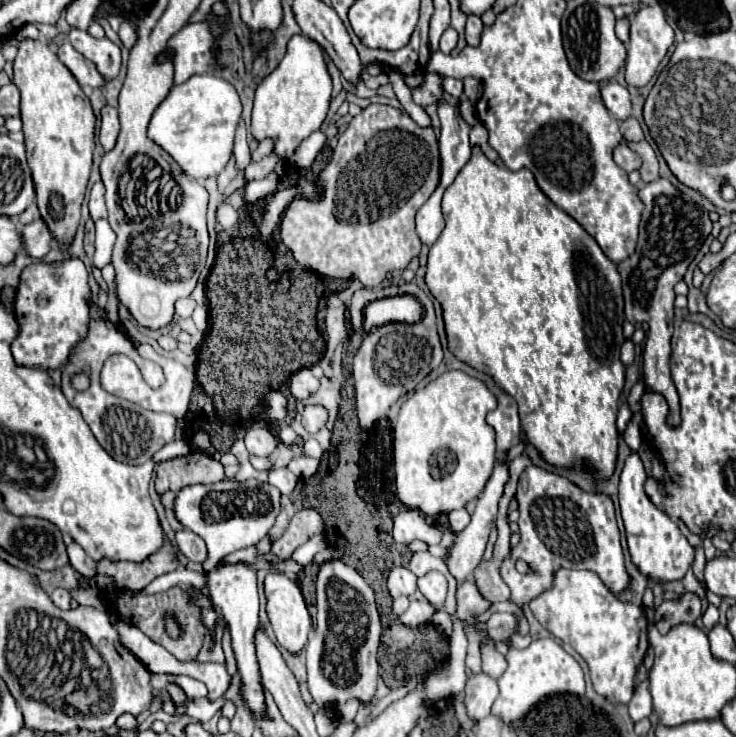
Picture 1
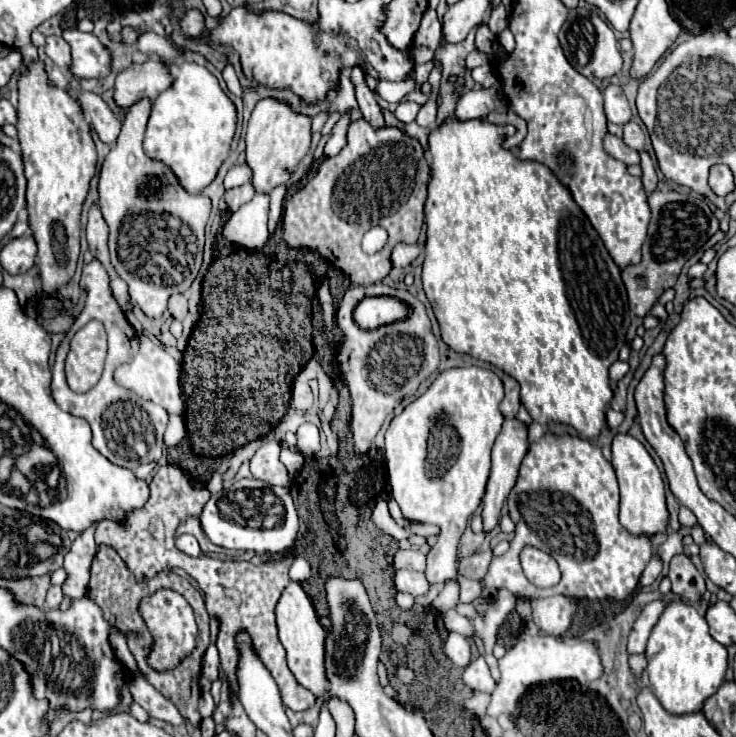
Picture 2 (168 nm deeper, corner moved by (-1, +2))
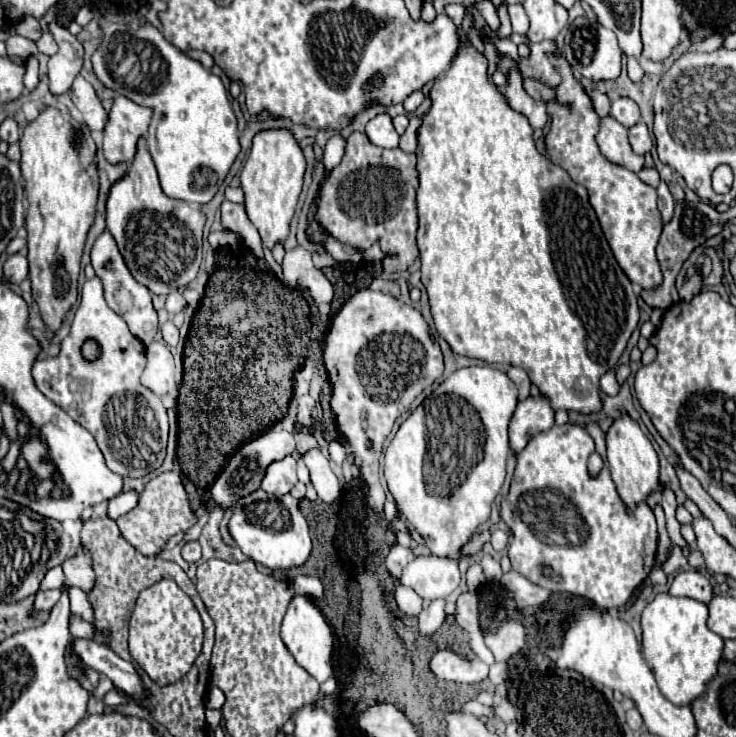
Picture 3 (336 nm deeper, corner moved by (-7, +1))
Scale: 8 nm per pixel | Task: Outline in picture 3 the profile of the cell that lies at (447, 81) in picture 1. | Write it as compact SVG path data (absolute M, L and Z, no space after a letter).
M415 91L415 93L411 93L411 95L403 101L403 107L405 107L407 113L415 113L421 103L423 103L423 93L421 93L421 91Z

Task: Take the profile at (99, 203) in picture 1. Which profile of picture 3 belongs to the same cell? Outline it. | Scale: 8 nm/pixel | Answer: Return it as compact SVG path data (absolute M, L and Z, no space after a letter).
M103 233L95 245L93 245L93 251L91 251L91 265L93 265L93 271L95 275L101 279L101 285L103 285L103 295L105 295L105 301L107 305L117 313L121 315L131 333L143 343L143 345L149 345L153 341L153 337L157 335L159 331L159 323L157 323L157 311L153 309L153 303L151 303L151 297L153 293L135 281L135 277L131 275L131 271L127 269L119 249L117 249L117 243L115 239L111 237L111 233Z

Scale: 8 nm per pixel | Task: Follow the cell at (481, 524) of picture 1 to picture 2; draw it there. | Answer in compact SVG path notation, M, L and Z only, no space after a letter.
M505 420L503 422L503 430L501 434L497 436L495 440L495 446L493 446L493 466L491 466L491 474L489 474L489 480L487 480L487 488L485 488L485 496L483 496L483 502L481 502L481 516L483 516L483 534L489 534L497 524L499 524L499 516L501 516L501 508L511 492L511 488L515 486L515 480L517 480L517 474L519 474L519 466L521 466L521 460L523 456L527 454L529 450L529 442L527 442L527 428L519 422L519 420Z

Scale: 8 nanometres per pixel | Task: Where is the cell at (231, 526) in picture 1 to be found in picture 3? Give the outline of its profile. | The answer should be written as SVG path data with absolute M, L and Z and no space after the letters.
M261 489L239 499L233 507L229 531L237 543L237 547L255 563L275 571L275 569L291 569L301 567L311 553L311 535L309 525L299 509L299 501L291 495L287 497L267 497Z

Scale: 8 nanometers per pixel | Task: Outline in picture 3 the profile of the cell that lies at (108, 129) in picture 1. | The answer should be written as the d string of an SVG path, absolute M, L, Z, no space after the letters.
M81 75L73 81L71 89L69 89L69 97L75 103L75 107L79 109L83 121L87 123L87 127L91 131L103 131L103 125L107 123L107 113L101 105L101 101L95 95L95 89L91 87L91 83L87 83Z

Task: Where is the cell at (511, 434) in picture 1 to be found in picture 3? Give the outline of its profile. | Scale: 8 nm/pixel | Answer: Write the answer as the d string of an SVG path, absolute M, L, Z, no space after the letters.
M509 367L509 369L507 369L507 377L509 377L515 385L519 385L519 401L527 399L527 397L529 397L529 387L531 387L531 381L529 381L527 373L525 373L521 367Z

